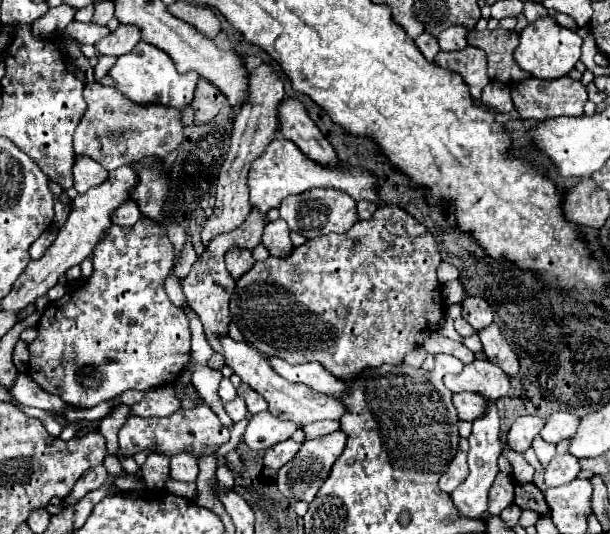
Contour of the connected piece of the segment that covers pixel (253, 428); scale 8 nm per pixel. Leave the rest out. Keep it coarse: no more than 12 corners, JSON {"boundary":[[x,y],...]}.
{"boundary":[[270,412],[250,418],[244,442],[266,450],[298,430],[290,420]]}

